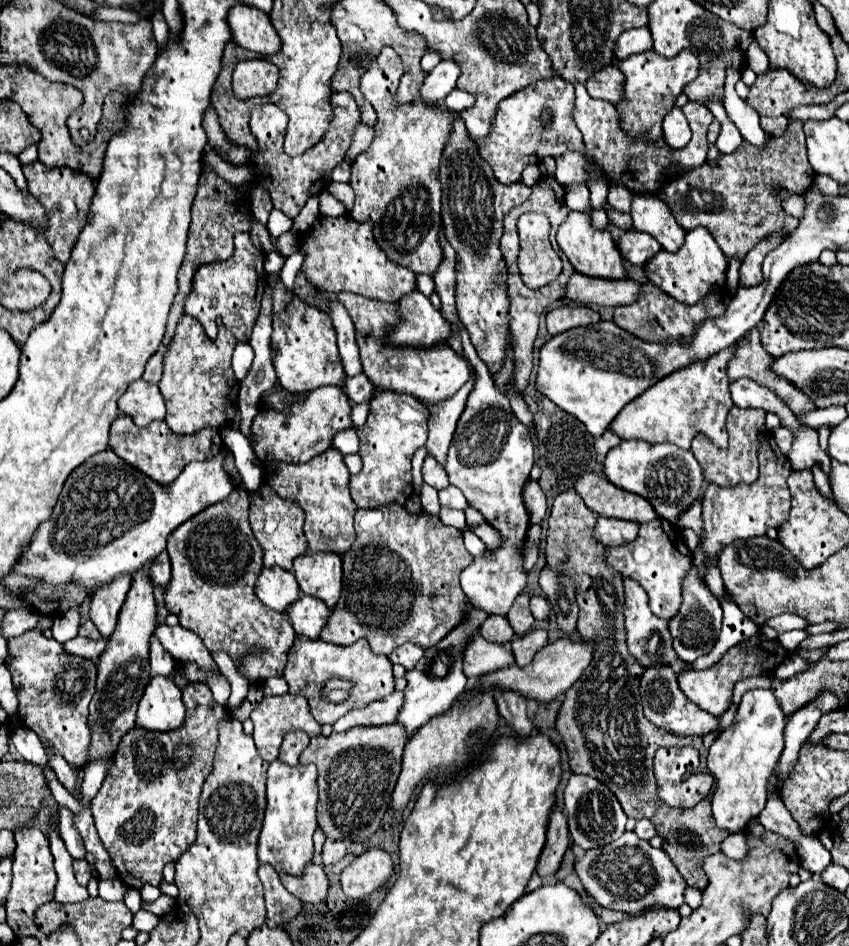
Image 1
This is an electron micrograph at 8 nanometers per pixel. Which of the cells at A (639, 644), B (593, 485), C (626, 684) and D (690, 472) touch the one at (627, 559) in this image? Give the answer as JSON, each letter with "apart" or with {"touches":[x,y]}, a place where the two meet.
{"A":{"touches":[647,597]},"B":{"touches":[649,520]},"C":{"touches":[610,565]},"D":{"touches":[668,521]}}

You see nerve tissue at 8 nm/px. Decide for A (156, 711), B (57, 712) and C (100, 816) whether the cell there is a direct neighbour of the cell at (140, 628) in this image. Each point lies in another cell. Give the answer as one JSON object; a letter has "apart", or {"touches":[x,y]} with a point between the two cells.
{"A":{"touches":[140,699]},"B":{"touches":[88,713]},"C":{"touches":[121,738]}}

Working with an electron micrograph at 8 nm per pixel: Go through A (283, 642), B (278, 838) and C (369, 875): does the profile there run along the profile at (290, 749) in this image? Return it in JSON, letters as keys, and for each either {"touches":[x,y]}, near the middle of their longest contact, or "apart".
{"A":"apart","B":{"touches":[287,763]},"C":"apart"}

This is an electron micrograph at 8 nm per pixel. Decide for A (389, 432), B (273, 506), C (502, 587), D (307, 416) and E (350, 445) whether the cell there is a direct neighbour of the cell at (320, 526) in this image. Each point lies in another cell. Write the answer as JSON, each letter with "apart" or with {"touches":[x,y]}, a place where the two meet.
{"A":{"touches":[351,494]},"B":{"touches":[298,504]},"C":"apart","D":{"touches":[299,462]},"E":{"touches":[337,450]}}

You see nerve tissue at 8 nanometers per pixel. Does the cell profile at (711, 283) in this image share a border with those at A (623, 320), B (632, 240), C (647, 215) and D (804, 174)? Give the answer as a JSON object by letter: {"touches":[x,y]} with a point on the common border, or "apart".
{"A":{"touches":[668,295]},"B":{"touches":[651,257]},"C":{"touches":[678,249]},"D":{"touches":[711,237]}}

